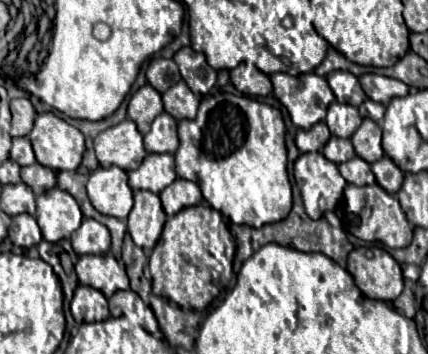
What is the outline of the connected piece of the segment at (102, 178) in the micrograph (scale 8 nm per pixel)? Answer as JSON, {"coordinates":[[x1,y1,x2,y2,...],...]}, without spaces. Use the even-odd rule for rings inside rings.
{"coordinates":[[118,166,96,168,88,180,88,198,100,214,126,220,132,210,132,190,126,172]]}

